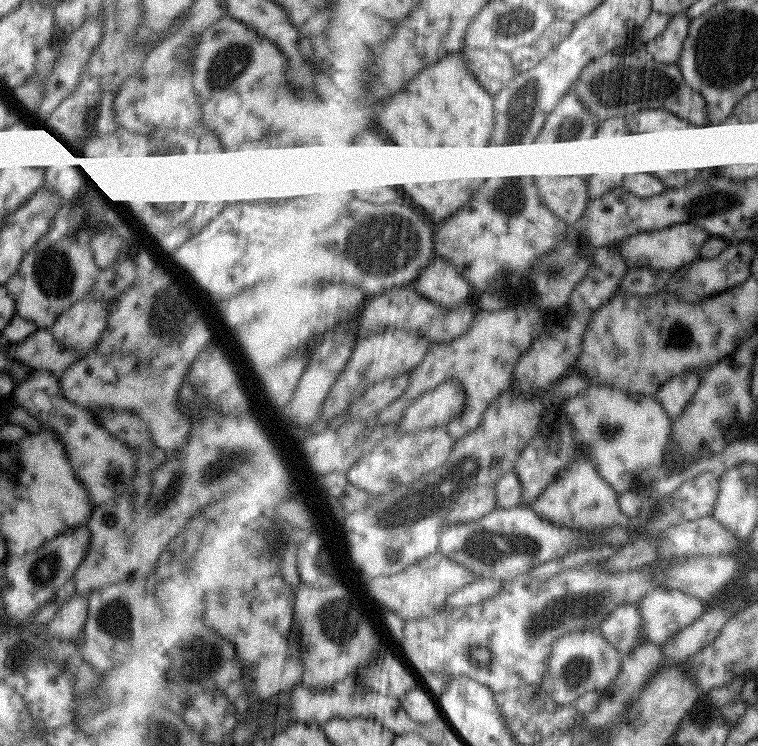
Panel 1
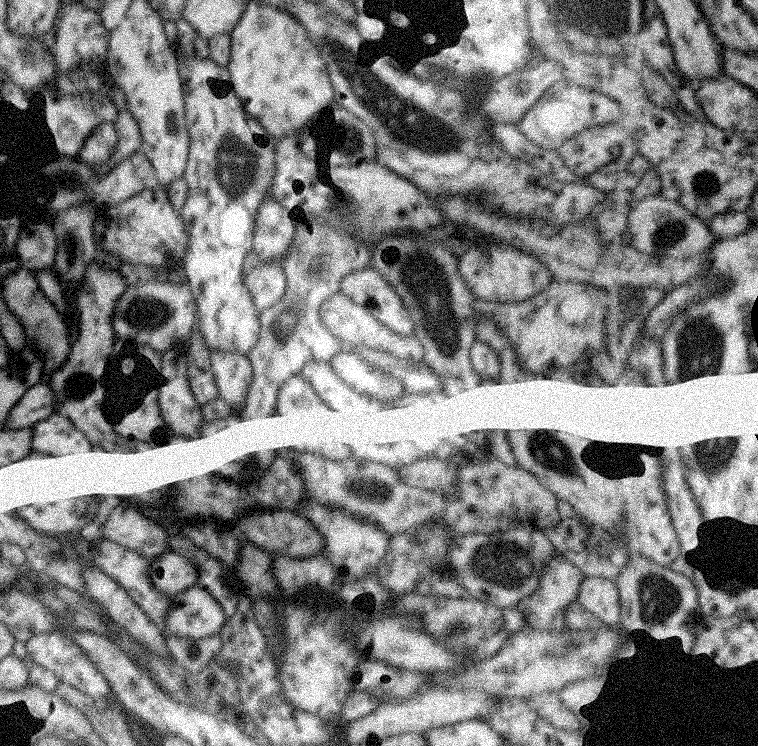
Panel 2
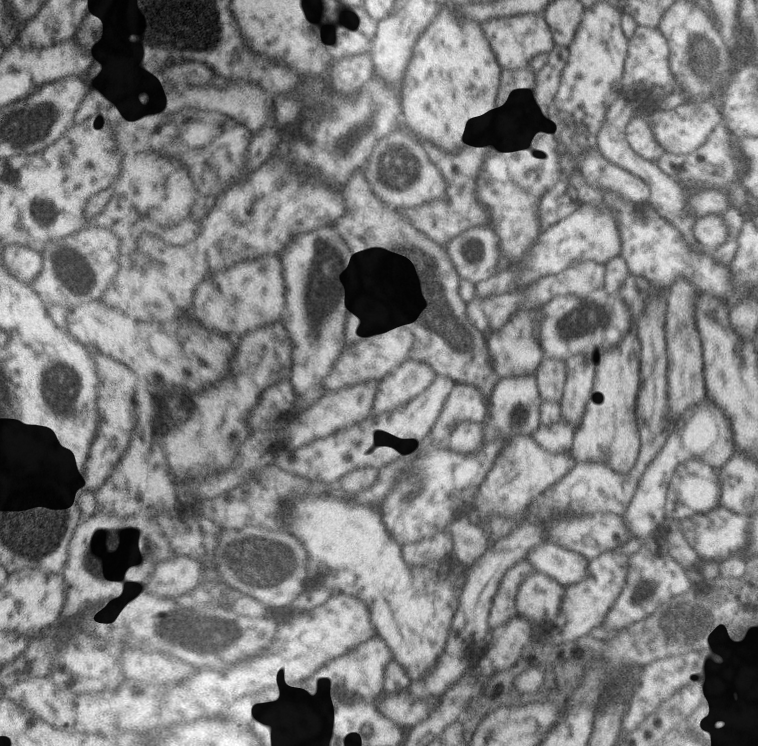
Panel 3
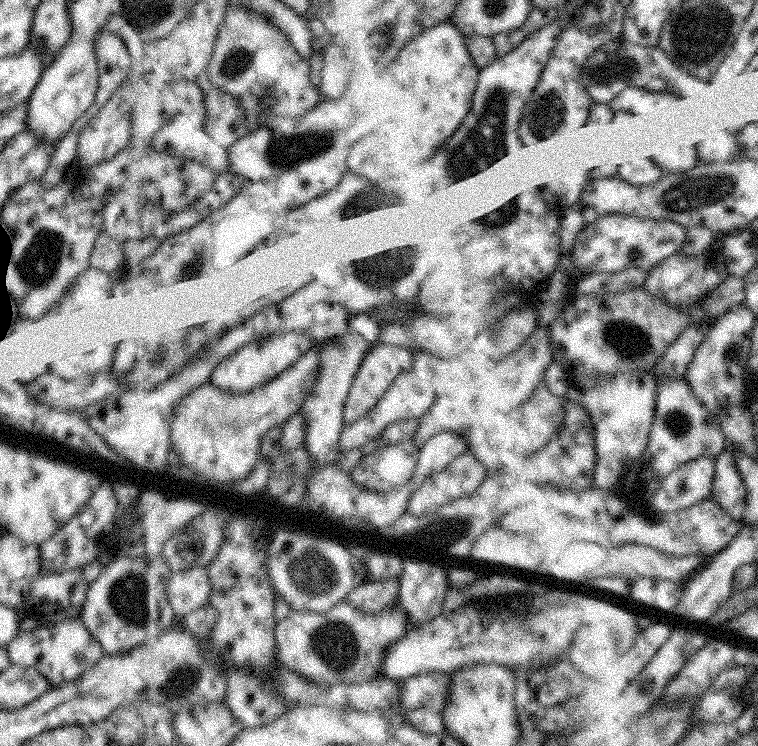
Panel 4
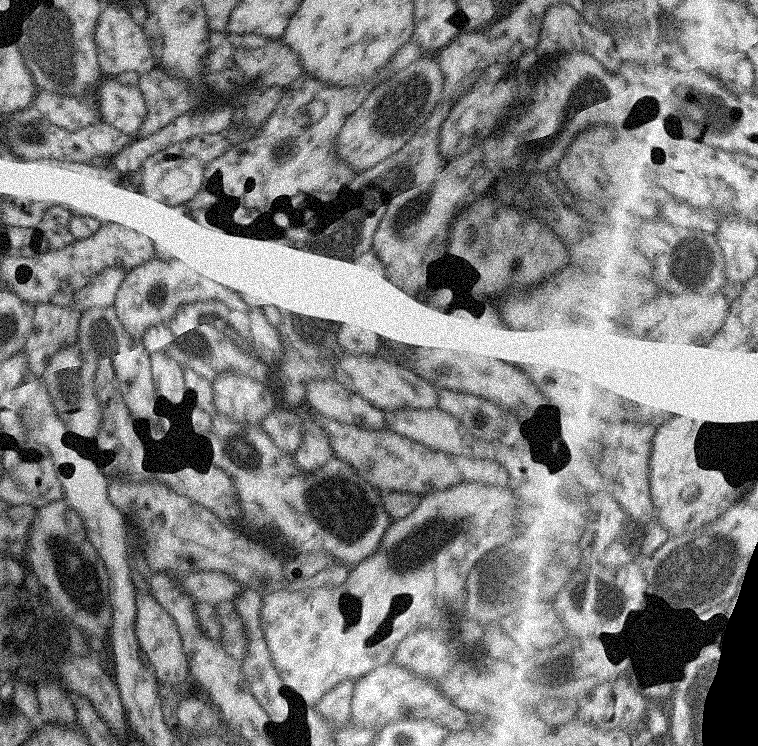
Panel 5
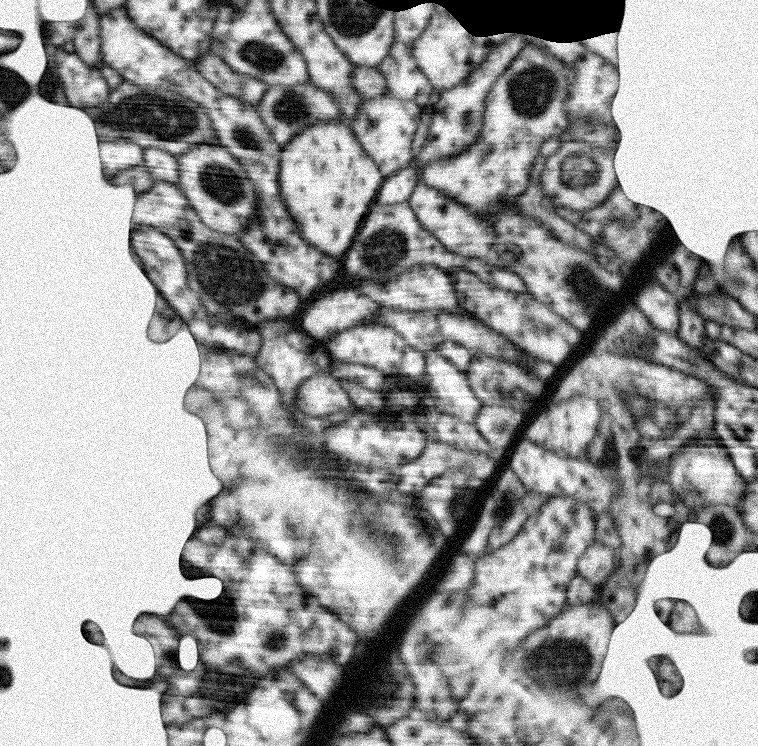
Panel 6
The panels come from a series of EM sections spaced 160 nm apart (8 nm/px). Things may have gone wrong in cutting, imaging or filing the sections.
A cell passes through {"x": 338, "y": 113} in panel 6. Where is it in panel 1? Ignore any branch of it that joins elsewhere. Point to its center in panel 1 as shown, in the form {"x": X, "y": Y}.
{"x": 496, "y": 70}

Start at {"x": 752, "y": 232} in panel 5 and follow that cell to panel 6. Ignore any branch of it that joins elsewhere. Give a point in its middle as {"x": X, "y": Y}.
{"x": 736, "y": 276}

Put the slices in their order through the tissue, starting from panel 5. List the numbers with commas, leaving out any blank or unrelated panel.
5, 3, 2, 4, 1, 6

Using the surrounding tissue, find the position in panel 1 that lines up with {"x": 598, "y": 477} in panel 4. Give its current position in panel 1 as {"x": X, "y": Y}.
{"x": 601, "y": 494}

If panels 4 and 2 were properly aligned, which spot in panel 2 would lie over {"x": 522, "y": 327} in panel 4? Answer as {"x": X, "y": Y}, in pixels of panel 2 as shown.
{"x": 206, "y": 300}

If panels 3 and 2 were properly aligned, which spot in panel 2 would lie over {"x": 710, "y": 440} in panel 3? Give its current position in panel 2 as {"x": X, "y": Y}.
{"x": 37, "y": 405}

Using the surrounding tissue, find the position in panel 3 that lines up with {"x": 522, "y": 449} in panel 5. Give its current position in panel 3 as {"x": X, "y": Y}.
{"x": 234, "y": 438}

